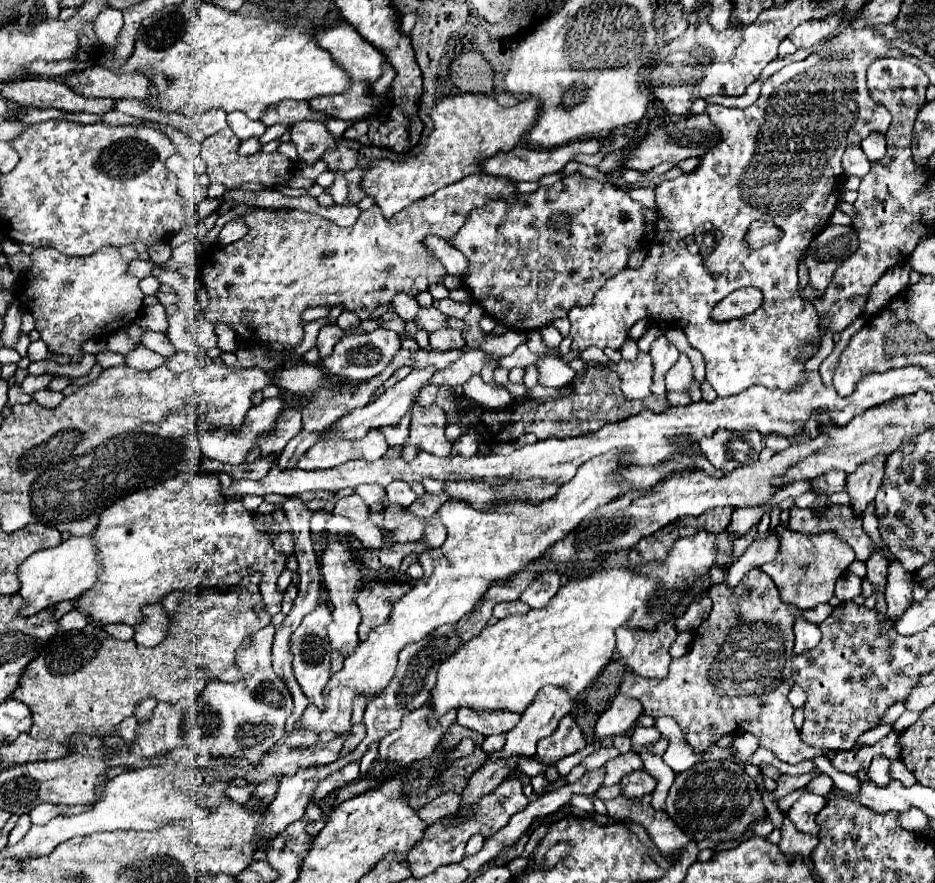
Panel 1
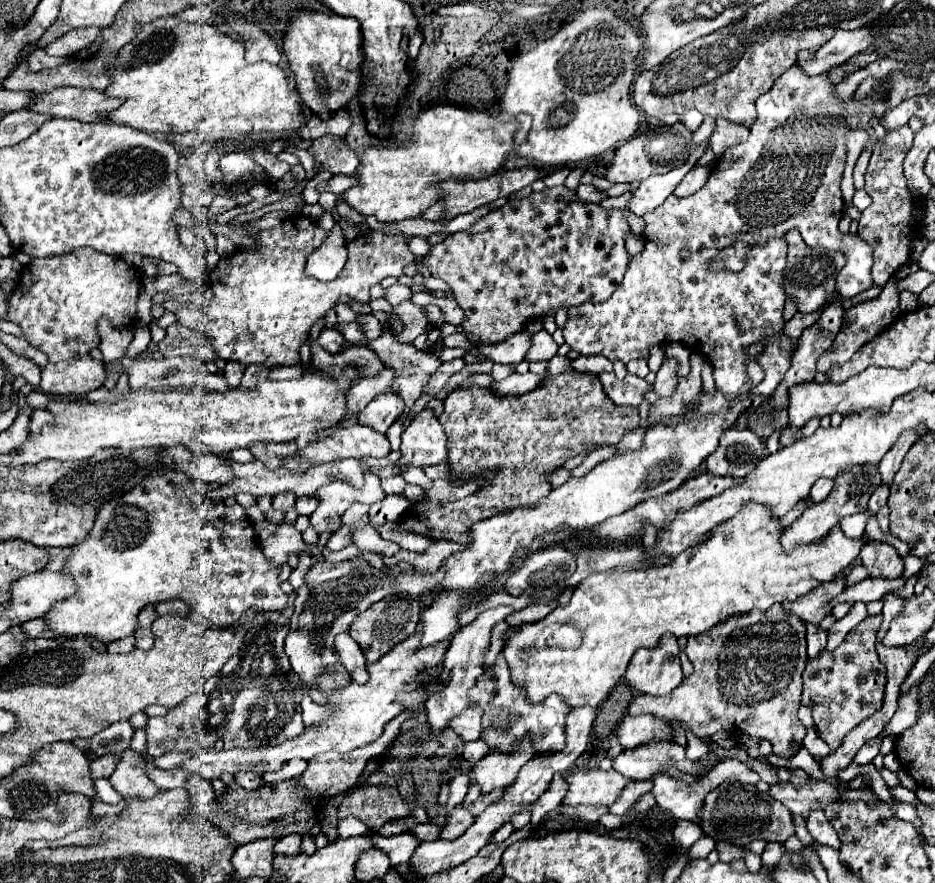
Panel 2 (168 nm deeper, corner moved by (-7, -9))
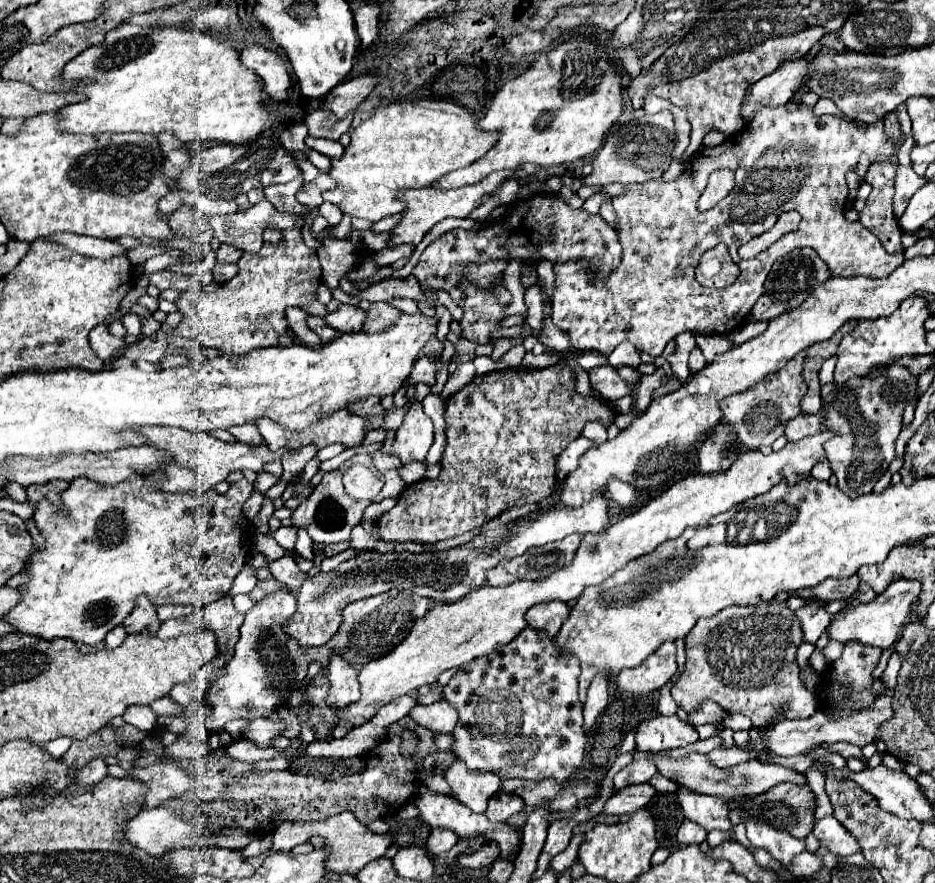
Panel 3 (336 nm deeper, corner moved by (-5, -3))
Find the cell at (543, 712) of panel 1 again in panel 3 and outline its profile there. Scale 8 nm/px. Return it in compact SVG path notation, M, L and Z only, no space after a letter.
M457 760L445 778L451 786L451 794L473 812L485 812L487 800L501 786L501 778L493 772L473 772L461 760Z

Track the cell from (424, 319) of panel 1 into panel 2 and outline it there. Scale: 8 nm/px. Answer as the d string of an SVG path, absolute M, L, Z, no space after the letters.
M401 302L401 304L393 306L391 312L387 312L387 324L383 324L383 326L387 326L391 330L391 324L395 320L399 320L403 324L403 330L393 336L405 344L411 344L419 334L425 332L425 326L427 326L427 320L423 316L423 308L415 306L413 302Z

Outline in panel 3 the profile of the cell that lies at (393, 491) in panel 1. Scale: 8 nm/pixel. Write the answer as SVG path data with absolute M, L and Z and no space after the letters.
M375 452L373 456L373 464L379 472L387 472L387 470L399 470L403 464L399 462L399 458L395 458L393 454L383 454L383 452Z

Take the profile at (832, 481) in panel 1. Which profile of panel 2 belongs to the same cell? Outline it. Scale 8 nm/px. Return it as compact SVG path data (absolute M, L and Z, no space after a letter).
M817 480L817 484L811 488L811 498L813 498L813 502L815 502L815 504L817 504L817 502L823 502L823 500L829 496L831 488L833 488L833 480Z

